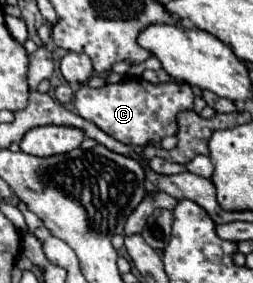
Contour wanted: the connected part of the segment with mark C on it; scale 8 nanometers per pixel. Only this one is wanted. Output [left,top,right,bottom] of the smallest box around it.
[74,79,194,147]

